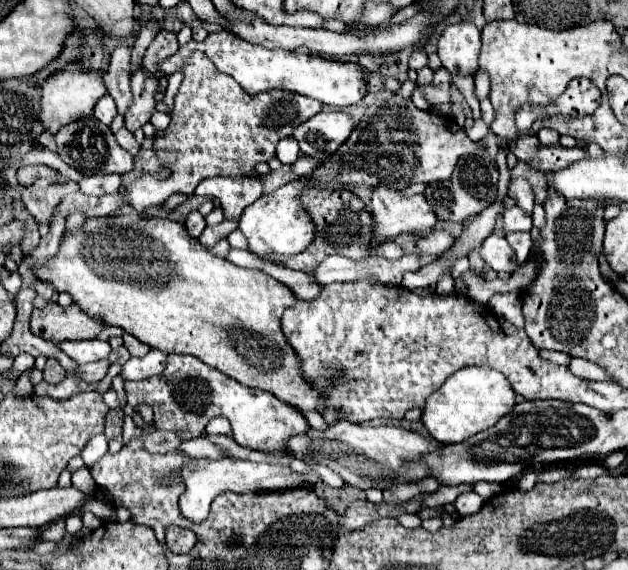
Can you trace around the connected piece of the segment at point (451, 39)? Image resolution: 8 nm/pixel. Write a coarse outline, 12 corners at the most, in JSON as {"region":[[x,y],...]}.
{"region":[[474,23],[448,25],[438,57],[452,75],[474,75],[480,31]]}

